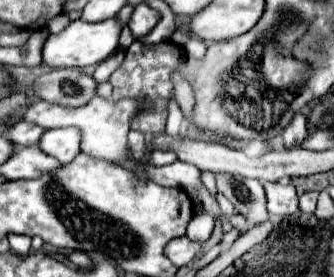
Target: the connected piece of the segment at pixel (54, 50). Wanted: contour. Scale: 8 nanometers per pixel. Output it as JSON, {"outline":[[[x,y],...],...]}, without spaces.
{"outline":[[[117,16],[103,22],[75,20],[63,32],[49,36],[43,48],[43,64],[47,64],[49,68],[69,68],[69,66],[83,68],[83,66],[99,64],[119,48],[121,30],[123,30],[123,24],[119,22]]]}

